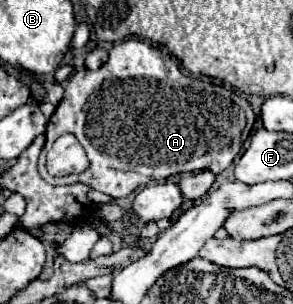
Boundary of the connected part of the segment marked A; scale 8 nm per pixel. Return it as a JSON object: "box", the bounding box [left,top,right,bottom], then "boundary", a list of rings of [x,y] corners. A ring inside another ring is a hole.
{"box":[38,39,256,197],"boundary":[[[128,39],[116,43],[110,49],[110,59],[100,69],[84,69],[70,75],[64,87],[64,99],[60,101],[48,123],[46,145],[40,153],[38,171],[50,185],[85,183],[92,185],[92,189],[112,197],[128,197],[134,189],[150,181],[164,181],[176,173],[200,169],[210,169],[214,173],[224,171],[240,153],[242,143],[250,135],[254,121],[256,115],[252,111],[252,105],[236,91],[226,89],[222,85],[214,85],[210,81],[186,77],[178,69],[176,57],[172,57],[170,53],[146,41]],[[64,131],[74,133],[76,139],[84,145],[86,155],[90,159],[88,173],[61,178],[46,173],[46,151],[60,135],[64,135]]]}

